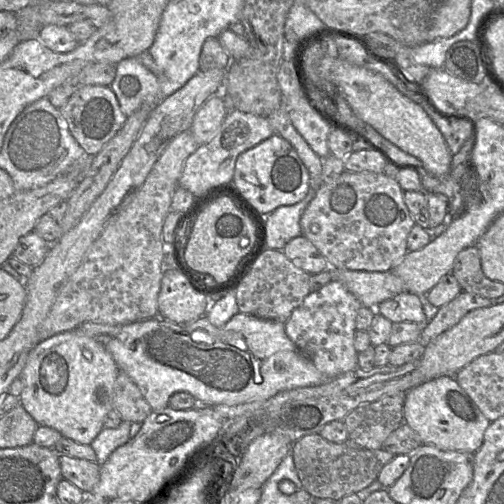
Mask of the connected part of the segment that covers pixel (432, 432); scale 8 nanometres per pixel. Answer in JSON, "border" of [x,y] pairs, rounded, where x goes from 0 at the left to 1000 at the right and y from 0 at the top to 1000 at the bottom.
{"border":[[[877,746],[815,770],[802,790],[802,837],[827,857],[843,883],[883,895],[942,899],[958,881],[972,835],[913,768],[903,748]]]}

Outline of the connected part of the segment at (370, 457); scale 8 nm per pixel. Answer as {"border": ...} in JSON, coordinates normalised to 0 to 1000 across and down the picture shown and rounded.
{"border":[[[635,861],[607,863],[581,877],[577,901],[603,970],[623,986],[675,992],[685,982],[710,978],[748,952],[754,933],[786,903],[762,891],[728,891],[700,873],[655,877]]]}

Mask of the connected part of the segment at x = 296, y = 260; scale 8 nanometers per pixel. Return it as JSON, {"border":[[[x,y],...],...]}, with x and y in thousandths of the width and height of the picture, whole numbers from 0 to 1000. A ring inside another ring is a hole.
{"border":[[[601,466],[575,476],[560,500],[585,528],[613,544],[635,542],[653,532],[649,514]]]}

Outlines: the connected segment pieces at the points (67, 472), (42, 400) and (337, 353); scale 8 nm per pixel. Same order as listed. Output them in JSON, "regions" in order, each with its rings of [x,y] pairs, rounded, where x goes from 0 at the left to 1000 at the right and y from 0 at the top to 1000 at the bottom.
{"regions":[[[[117,903],[123,944],[167,978],[183,978],[198,950],[198,923],[155,909]]],[[[151,655],[123,659],[77,679],[60,698],[50,728],[40,744],[48,760],[48,770],[40,784],[40,802],[67,829],[77,845],[83,843],[105,849],[129,869],[137,869],[163,883],[179,883],[204,853],[212,821],[224,813],[226,768],[236,736],[226,710],[210,694],[206,683],[173,667],[157,665]]],[[[669,556],[617,577],[565,639],[569,667],[625,728],[655,752],[708,728],[702,688],[706,627],[716,609],[710,593]]]]}

